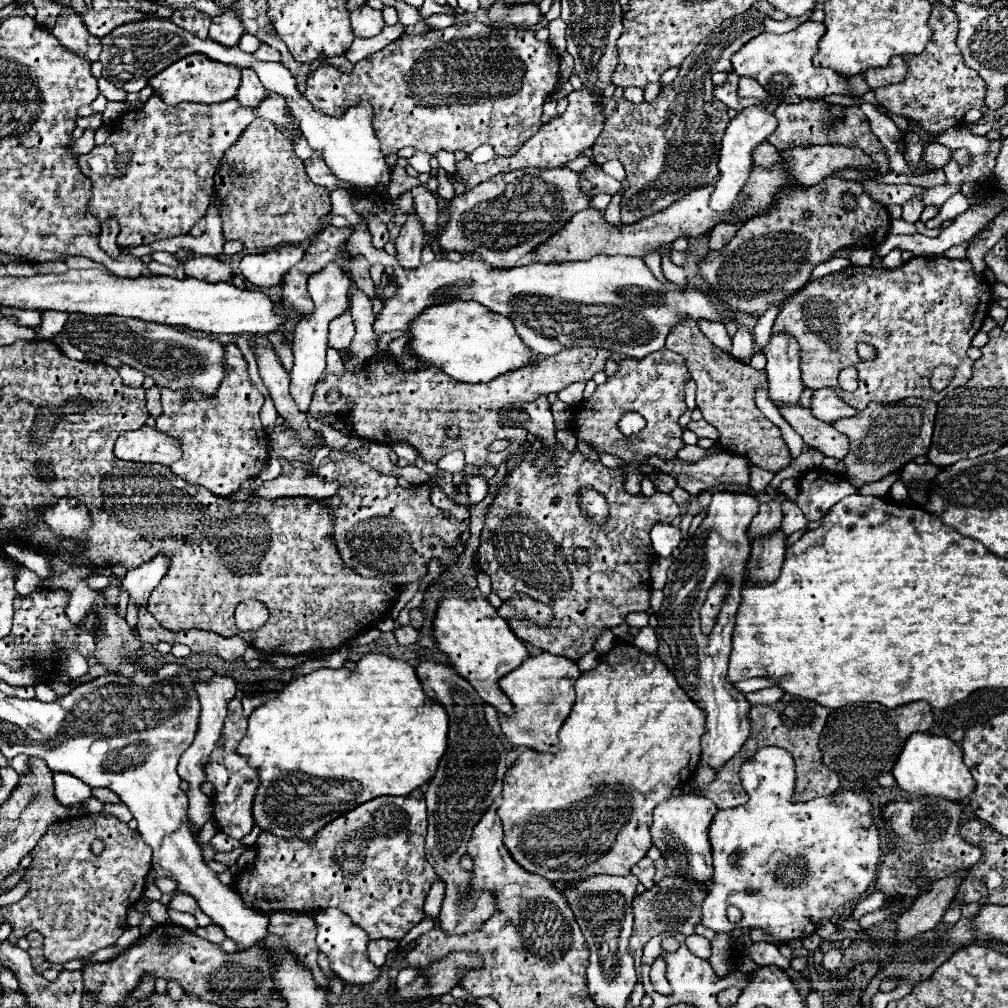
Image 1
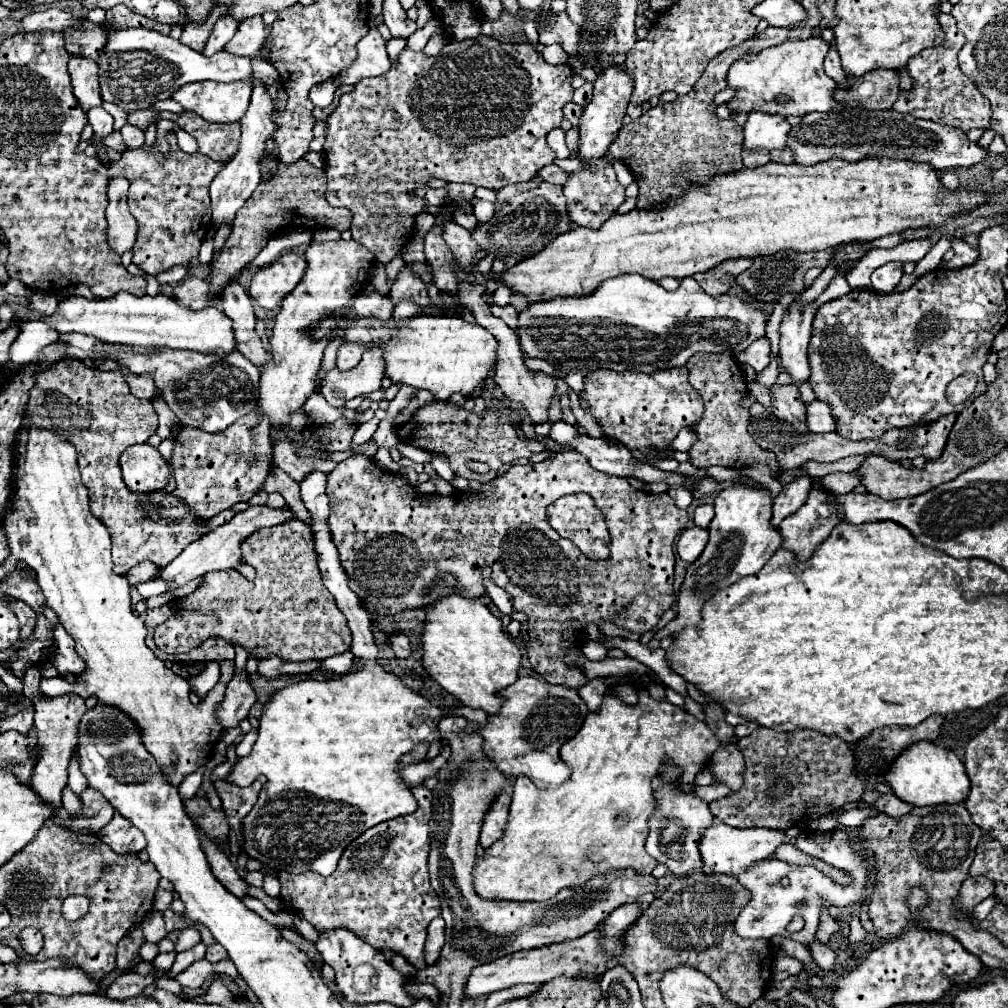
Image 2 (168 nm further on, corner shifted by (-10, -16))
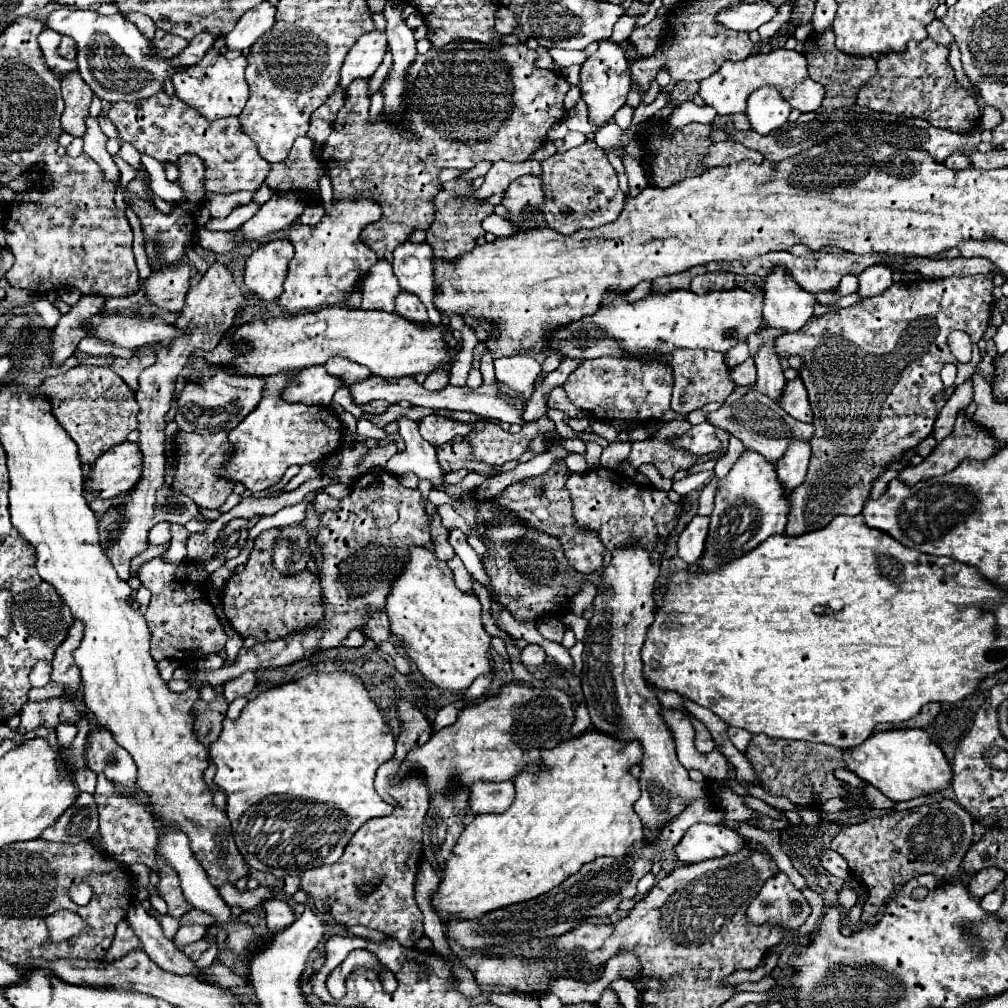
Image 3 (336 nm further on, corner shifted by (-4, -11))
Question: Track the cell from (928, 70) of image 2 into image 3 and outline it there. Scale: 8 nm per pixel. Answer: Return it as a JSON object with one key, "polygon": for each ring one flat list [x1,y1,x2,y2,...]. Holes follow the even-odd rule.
{"polygon":[[935,19,935,21,929,23,927,33,929,33,929,37,931,37,935,43,941,43,941,45,945,45,945,47,949,47,951,41,953,41,953,35,949,35,949,31,945,29,945,25,943,25,939,19]]}

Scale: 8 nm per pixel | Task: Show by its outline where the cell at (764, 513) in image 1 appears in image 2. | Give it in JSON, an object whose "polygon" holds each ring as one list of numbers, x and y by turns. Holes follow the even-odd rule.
{"polygon":[[803,474,801,478,793,480,791,484,783,486,781,494,775,498,773,502,773,518,771,518,771,524,775,528,779,528,779,524,795,514,805,502,807,502,807,496,809,496,809,490,811,490,811,478,807,474]]}

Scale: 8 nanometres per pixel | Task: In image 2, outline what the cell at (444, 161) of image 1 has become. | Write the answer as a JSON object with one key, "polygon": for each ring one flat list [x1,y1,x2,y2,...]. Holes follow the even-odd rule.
{"polygon":[[473,198,473,212,475,212,475,216,477,216,479,222,487,222,487,220,491,220,495,208,493,208,493,204,487,202,487,200]]}

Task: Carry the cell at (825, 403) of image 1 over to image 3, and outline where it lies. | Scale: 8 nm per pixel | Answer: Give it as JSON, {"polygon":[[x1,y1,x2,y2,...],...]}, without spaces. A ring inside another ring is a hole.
{"polygon":[[799,377,785,383,779,403,793,419,803,421,803,423,811,423,811,407,809,407,807,391,805,391,805,385,801,383]]}

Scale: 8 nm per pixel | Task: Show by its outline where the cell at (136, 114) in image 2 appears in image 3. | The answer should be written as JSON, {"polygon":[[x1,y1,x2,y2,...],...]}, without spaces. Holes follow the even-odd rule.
{"polygon":[[159,91,149,99,113,103,107,117,113,121,125,143,131,143,139,153,145,153,163,165,177,165,179,157,187,153,197,155,207,171,203,177,205,189,211,193,229,195,237,191,257,191,269,173,269,163,259,155,245,131,241,131,237,117,207,121,193,107,165,91]]}

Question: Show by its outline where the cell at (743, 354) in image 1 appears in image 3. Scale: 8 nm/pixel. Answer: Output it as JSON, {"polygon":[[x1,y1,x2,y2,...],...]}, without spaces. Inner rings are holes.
{"polygon":[[957,275,957,277,945,277,945,279,923,279,923,281,909,281,909,283,893,283,893,287,889,287,883,295,877,295,873,299,865,299,865,301,859,301,847,309,841,309,841,311,835,311,835,313,827,313,823,317,813,317,801,331,797,333,787,333,783,337,777,337,775,339,775,351,785,357,785,349,793,349,801,359,803,359,803,367,809,369,809,377,801,377,807,391,809,391,809,403,811,403,811,411,813,411,813,427,815,427,815,433,811,437,811,447,813,447,813,457,811,457,811,463,809,463,809,471,807,471,807,477,805,481,801,483,801,487,797,487,797,491,793,491,793,495,789,495,789,503,791,503,791,511,789,511,789,521,787,521,787,529,785,533,787,535,803,535,807,531,815,531,815,529,821,529,825,527,827,523,831,523,837,515,859,515,863,511,863,505,865,501,869,499,869,493,873,489,873,483,883,475,883,471,887,471,889,465,901,461,901,457,913,449,915,445,919,445,921,439,929,437,931,431,933,431,933,425,935,425,935,419,939,415,939,411,943,409,943,405,947,403,947,399,951,397,953,389,955,387,945,387,939,373,941,373,941,367,945,363,955,363,957,365,957,385,963,383,965,379,969,379,975,369,977,369,977,363,981,361,981,355,979,355,979,349,977,349,977,343,981,339,981,335,985,333,985,327,989,325,989,317,991,317,991,307,993,307,993,275,971,275,971,277,963,277,963,275],[953,329,959,329,959,331,965,331,971,341,973,341,973,359,969,363,959,363,949,347,947,347,947,335,953,331]]}

